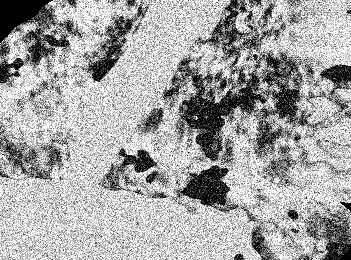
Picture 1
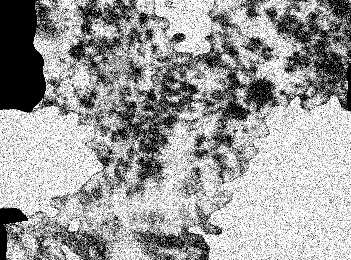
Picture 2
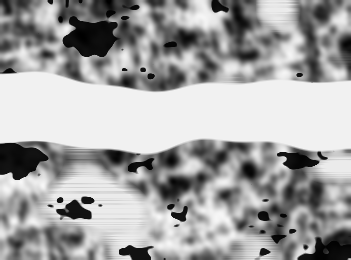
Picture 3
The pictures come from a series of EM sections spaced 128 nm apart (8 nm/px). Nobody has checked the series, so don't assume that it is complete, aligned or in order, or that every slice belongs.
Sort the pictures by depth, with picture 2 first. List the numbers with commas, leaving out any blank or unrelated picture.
2, 1, 3

